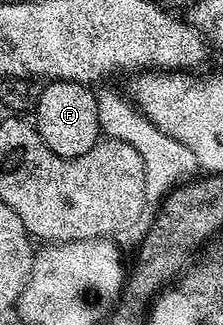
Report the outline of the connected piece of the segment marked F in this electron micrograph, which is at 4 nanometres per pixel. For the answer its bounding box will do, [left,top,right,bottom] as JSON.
[33,80,101,160]

